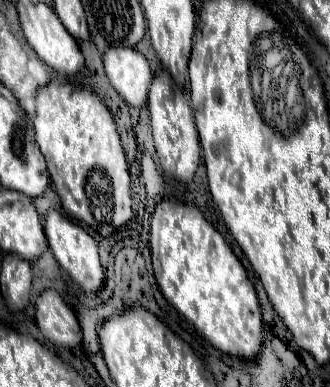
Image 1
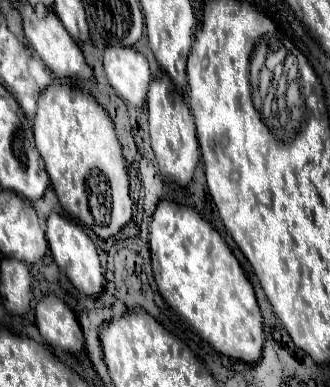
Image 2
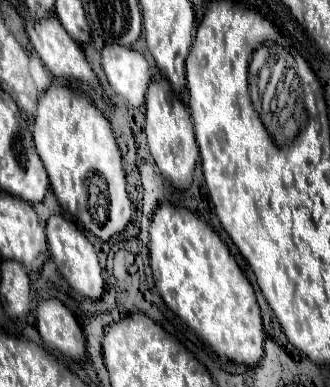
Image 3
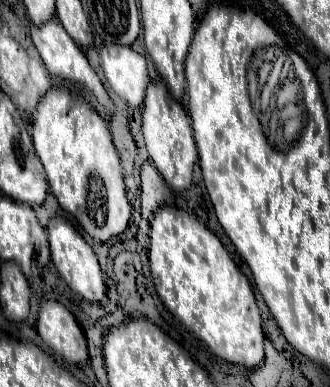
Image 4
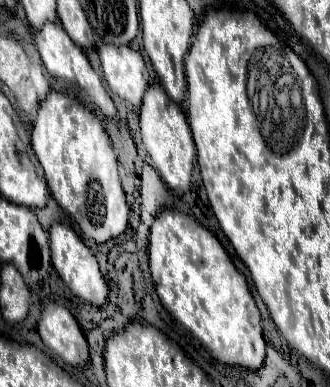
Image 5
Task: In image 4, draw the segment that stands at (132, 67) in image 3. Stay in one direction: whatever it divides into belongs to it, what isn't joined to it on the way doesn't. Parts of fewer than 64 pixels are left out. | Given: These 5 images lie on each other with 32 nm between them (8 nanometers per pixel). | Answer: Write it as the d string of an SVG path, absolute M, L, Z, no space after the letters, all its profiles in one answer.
M108 44L100 48L100 60L110 88L130 106L142 106L146 86L150 84L146 58L130 46Z

